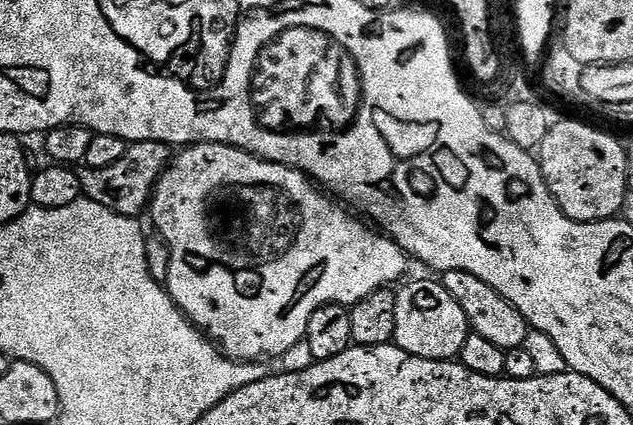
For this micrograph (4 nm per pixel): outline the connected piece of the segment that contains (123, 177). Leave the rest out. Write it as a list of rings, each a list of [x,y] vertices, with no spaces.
[[[134,142],[123,160],[111,164],[107,168],[85,168],[80,171],[81,192],[95,204],[103,204],[103,208],[111,208],[111,212],[122,214],[128,218],[137,218],[150,209],[153,192],[161,173],[168,168],[171,161],[170,147],[161,142]]]

